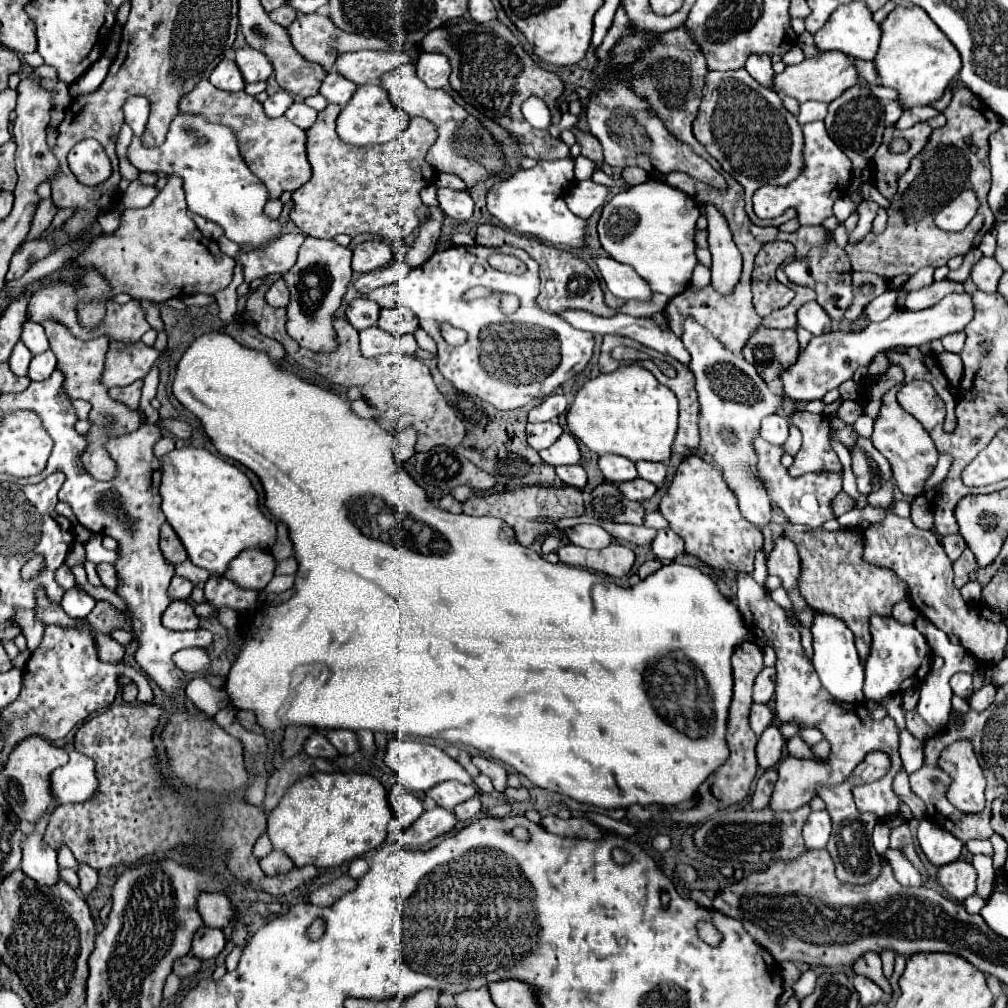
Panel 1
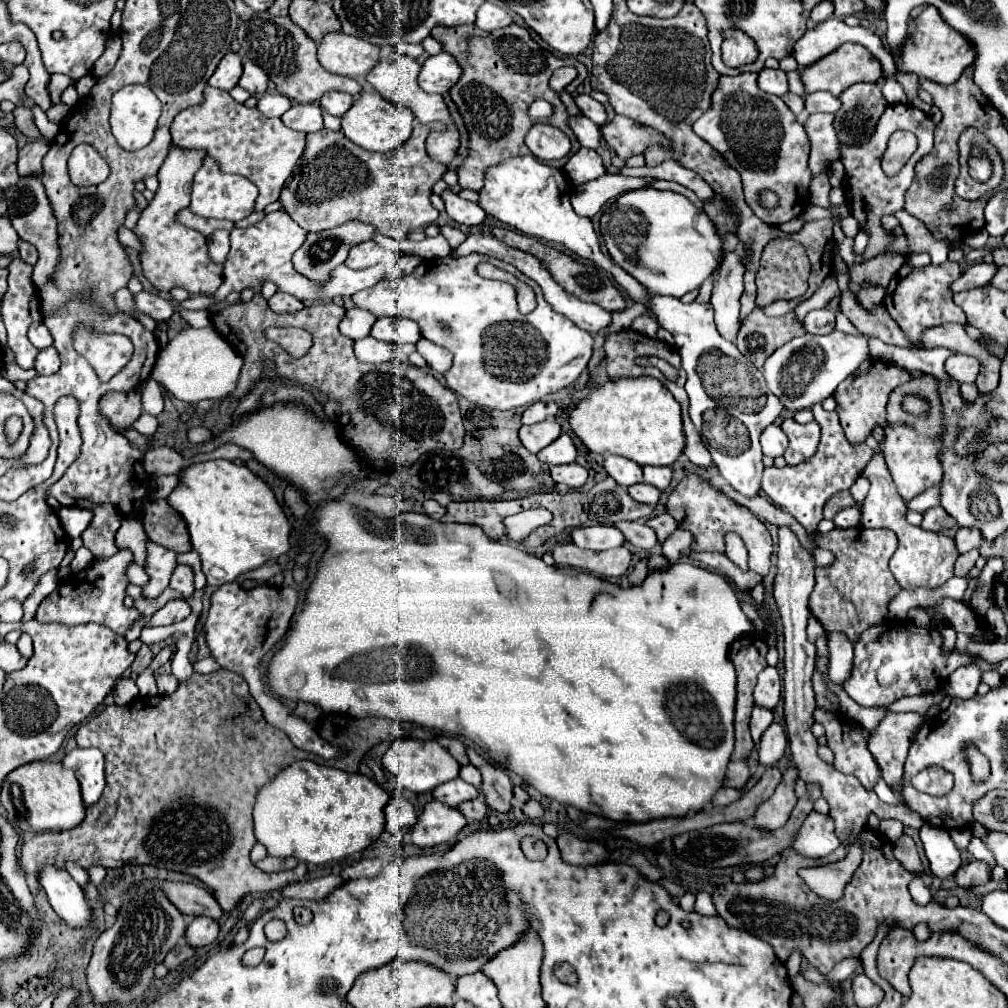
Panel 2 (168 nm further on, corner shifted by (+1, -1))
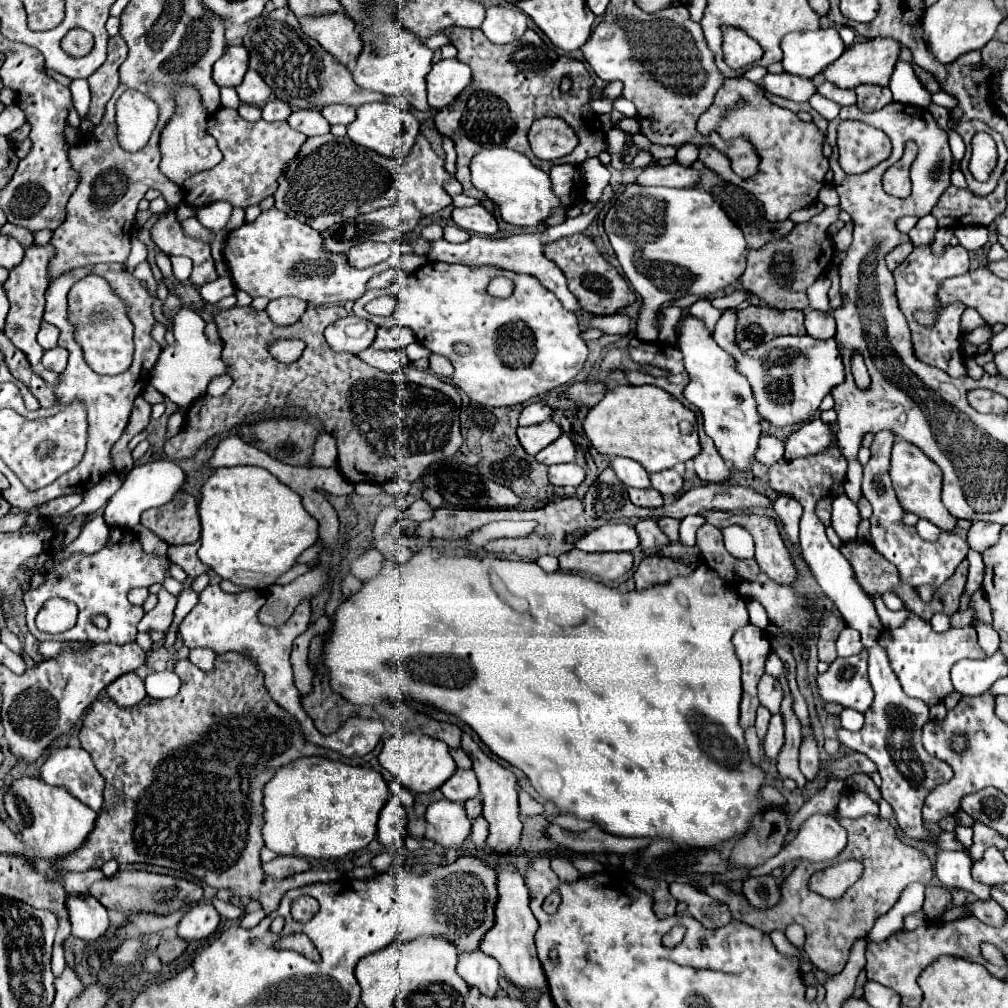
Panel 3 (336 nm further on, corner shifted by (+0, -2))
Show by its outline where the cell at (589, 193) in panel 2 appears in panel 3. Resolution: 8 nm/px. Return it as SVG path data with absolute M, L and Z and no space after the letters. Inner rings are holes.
M672 162L668 166L654 166L644 168L644 172L636 180L644 186L674 186L674 188L694 188L700 184L700 172L696 168L682 168L682 164Z

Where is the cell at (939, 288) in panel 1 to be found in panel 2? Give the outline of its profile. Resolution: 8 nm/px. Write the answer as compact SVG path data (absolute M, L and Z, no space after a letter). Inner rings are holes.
M975 263L971 265L965 273L961 273L959 279L955 279L951 283L951 293L959 293L959 291L965 291L965 289L975 289L975 287L983 287L991 281L991 275L995 275L995 265L987 265L987 263Z

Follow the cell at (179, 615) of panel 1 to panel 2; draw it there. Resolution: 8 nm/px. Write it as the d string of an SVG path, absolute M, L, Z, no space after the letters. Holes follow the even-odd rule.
M185 599L169 601L165 607L155 611L155 615L147 621L147 627L153 627L153 625L173 625L173 623L183 621L189 613L191 613L191 607L187 605Z

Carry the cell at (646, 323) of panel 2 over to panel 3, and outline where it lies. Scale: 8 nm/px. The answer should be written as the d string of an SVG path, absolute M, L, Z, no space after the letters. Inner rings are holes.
M630 184L610 206L604 228L626 278L644 300L634 328L642 342L658 340L656 314L660 304L686 294L712 296L738 282L746 268L742 228L702 188L646 188Z

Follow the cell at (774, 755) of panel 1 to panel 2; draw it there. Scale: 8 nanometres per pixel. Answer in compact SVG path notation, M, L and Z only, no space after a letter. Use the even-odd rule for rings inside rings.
M771 723L769 729L763 733L761 743L757 745L759 763L765 767L773 767L787 749L787 735L779 723Z

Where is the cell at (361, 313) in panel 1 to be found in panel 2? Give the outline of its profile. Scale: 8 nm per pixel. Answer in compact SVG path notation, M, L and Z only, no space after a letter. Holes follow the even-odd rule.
M353 307L345 313L345 317L339 325L339 331L343 335L347 335L349 339L357 341L357 339L363 339L365 335L369 335L375 321L377 321L377 317L371 311L361 311L359 307Z

